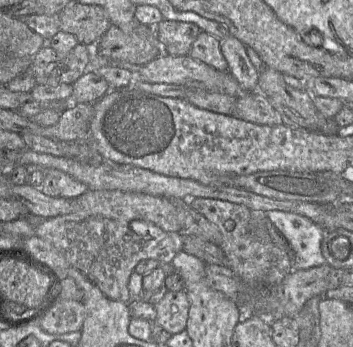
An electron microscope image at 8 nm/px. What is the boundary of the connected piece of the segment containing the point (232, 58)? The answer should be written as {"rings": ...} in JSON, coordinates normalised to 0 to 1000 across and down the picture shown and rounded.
{"rings":[[[646,98],[623,115],[626,150],[646,182],[643,205],[697,265],[728,259],[734,205],[711,182],[694,130]]]}

